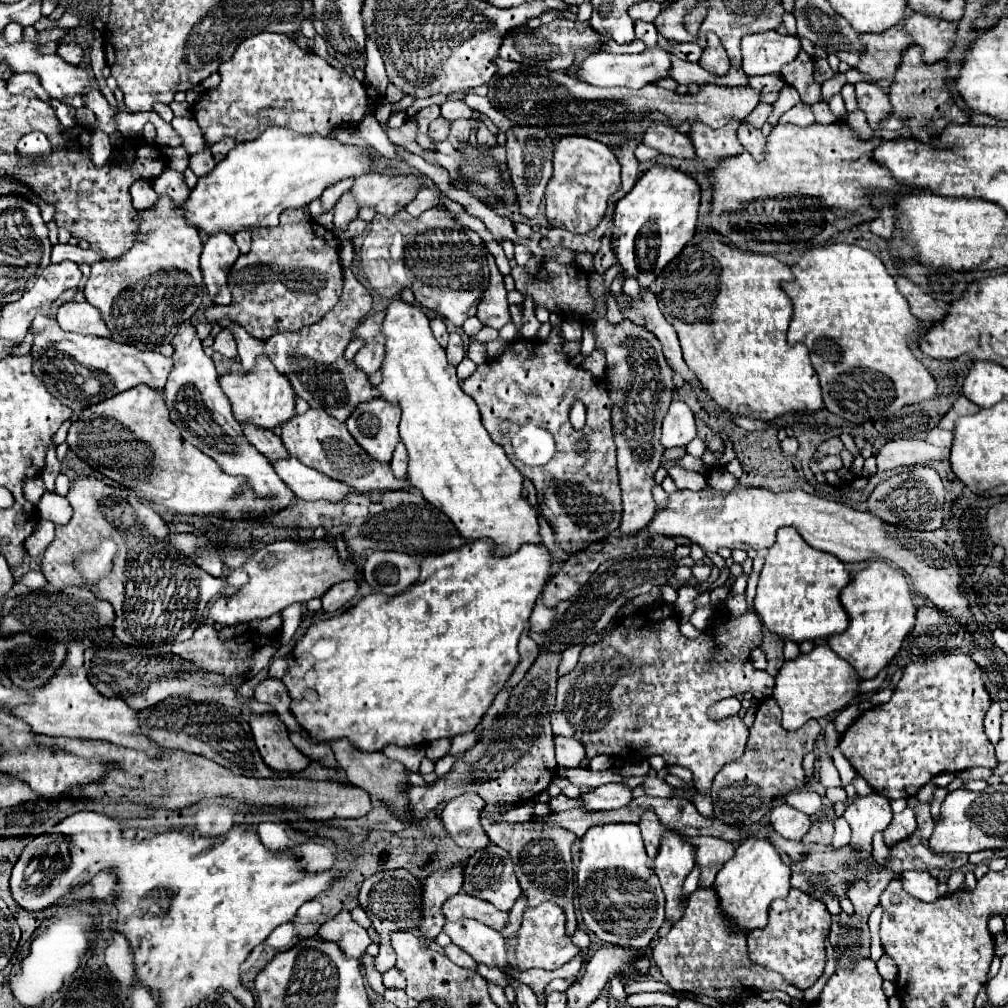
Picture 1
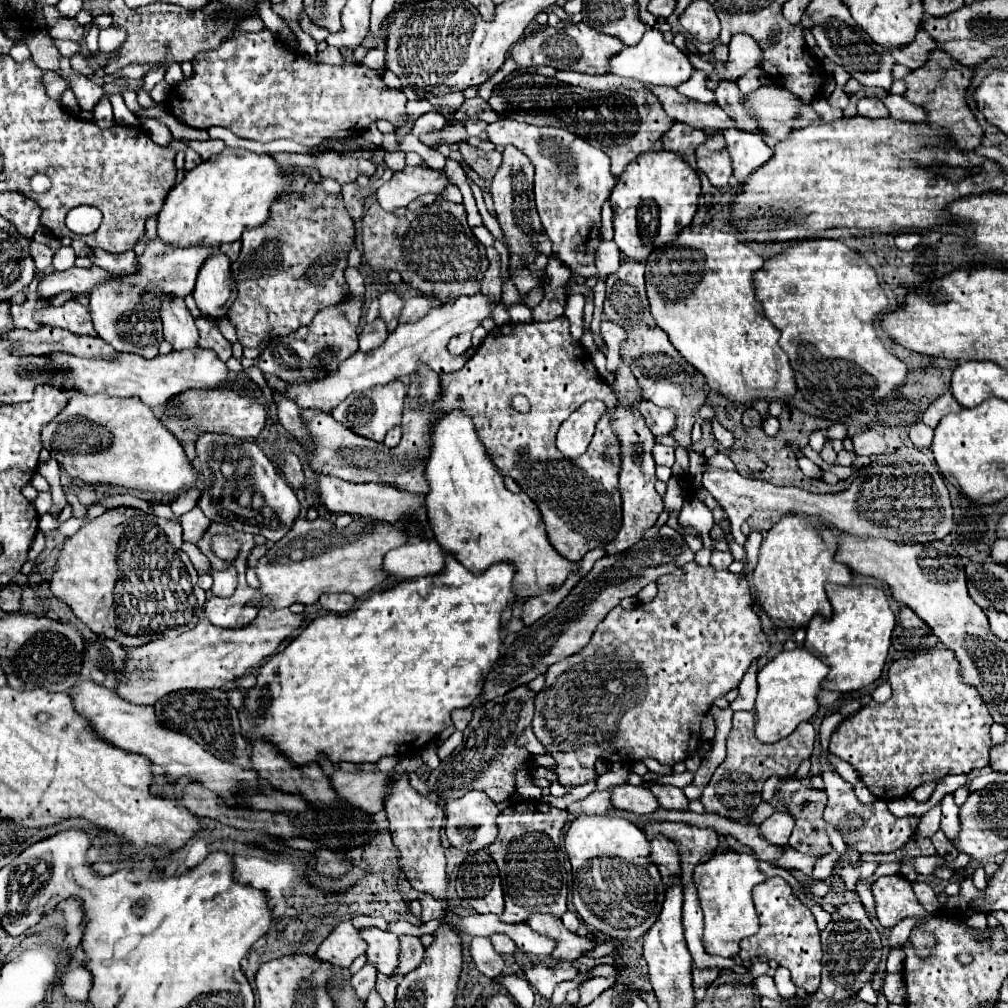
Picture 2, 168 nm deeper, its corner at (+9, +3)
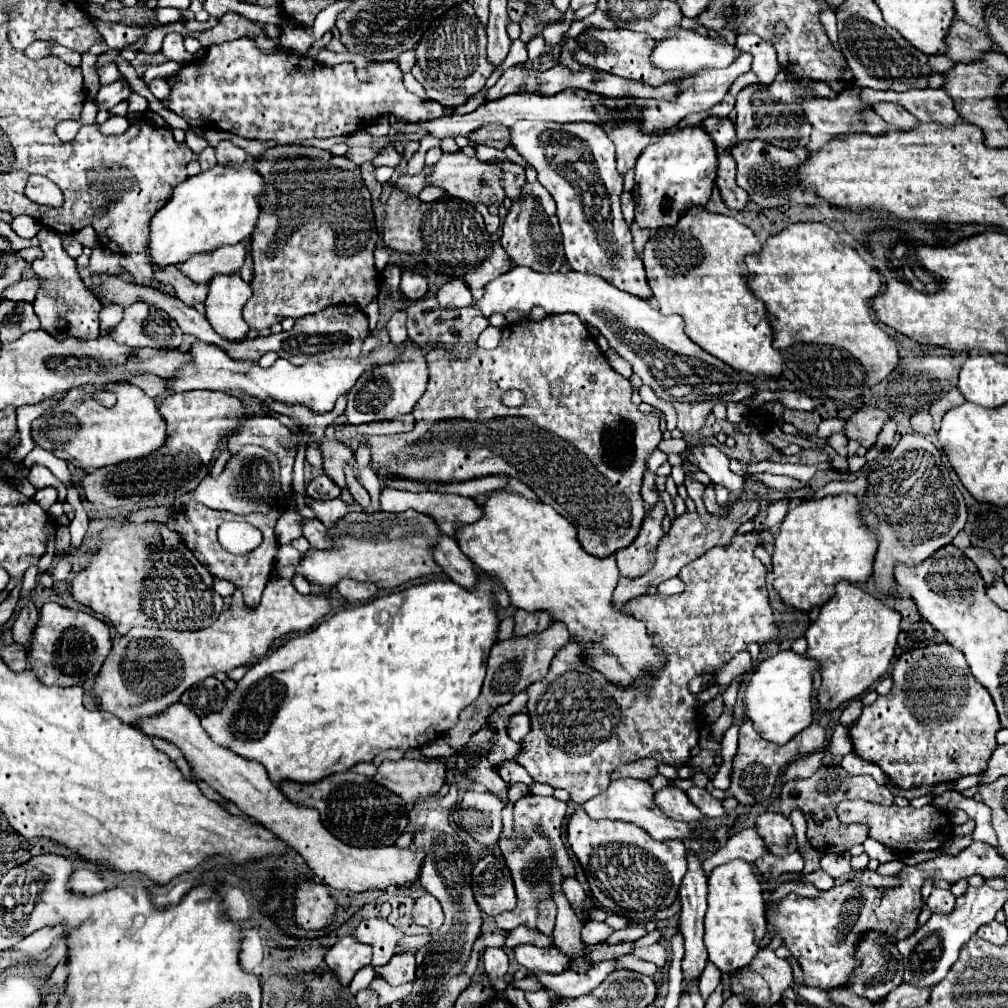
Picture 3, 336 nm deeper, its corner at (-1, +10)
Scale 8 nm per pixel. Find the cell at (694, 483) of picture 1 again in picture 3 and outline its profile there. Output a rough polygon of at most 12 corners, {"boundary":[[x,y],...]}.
{"boundary":[[666,438],[658,444],[664,454],[684,452],[684,438]]}

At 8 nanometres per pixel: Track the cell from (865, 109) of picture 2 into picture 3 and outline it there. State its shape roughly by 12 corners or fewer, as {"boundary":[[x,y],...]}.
{"boundary":[[878,102],[874,112],[894,130],[914,130],[916,118],[900,104]]}

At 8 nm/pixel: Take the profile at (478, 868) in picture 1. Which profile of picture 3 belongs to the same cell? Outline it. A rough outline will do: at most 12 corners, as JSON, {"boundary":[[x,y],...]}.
{"boundary":[[502,856],[472,870],[472,890],[490,916],[514,910],[512,876]]}

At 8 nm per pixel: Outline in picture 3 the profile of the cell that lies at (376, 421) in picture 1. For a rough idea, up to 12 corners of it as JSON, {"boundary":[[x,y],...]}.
{"boundary":[[424,350],[376,366],[348,394],[350,424],[412,412],[428,384]]}

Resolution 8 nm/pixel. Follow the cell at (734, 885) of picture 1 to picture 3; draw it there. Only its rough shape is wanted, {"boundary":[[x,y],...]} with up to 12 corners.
{"boundary":[[754,866],[712,870],[708,960],[736,974],[766,934]]}

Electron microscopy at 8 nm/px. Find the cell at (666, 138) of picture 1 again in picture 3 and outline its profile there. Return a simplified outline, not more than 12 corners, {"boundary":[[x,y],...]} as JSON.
{"boundary":[[710,116],[702,128],[712,136],[718,150],[734,144],[734,122]]}

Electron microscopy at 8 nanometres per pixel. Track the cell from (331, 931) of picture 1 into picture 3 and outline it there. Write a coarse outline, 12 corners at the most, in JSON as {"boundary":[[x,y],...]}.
{"boundary":[[340,938],[326,954],[336,980],[348,986],[372,960],[372,946]]}

